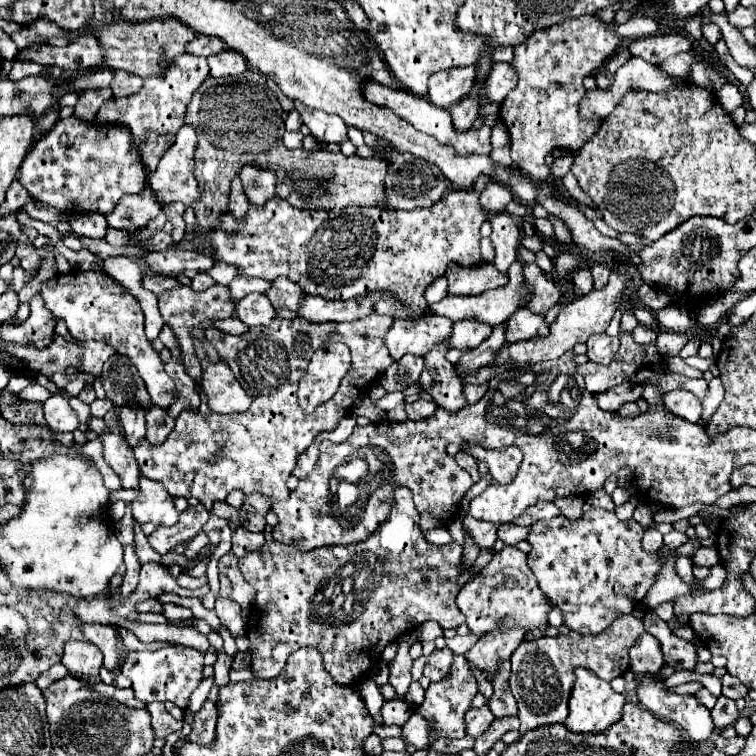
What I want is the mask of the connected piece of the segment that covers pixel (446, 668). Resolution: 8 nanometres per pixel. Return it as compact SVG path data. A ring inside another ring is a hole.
M449 648L443 650L433 650L433 654L429 656L423 674L431 680L431 682L439 682L443 678L449 676L453 666L453 652Z

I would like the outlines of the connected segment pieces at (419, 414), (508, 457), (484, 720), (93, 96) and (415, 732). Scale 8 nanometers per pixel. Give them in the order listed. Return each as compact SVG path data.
M417 400L417 402L409 402L409 404L405 404L405 412L407 412L407 416L411 418L411 420L421 420L421 418L427 418L427 416L431 416L433 412L435 412L435 408L437 408L437 404L435 402L431 402L431 400Z
M461 444L461 450L469 452L477 460L485 460L489 464L489 472L495 482L509 484L517 474L517 468L523 460L523 452L517 446L505 446L499 450L487 450L481 444Z
M481 706L481 708L469 708L469 712L465 714L465 722L467 722L467 734L471 736L479 736L481 732L485 732L485 728L489 728L489 724L495 720L493 712L489 710L489 706Z
M89 88L79 96L79 102L75 106L75 116L87 124L93 122L97 110L101 104L105 104L113 96L111 88Z
M413 714L405 724L403 724L403 742L407 746L415 746L417 750L427 748L429 744L429 732L427 732L427 724L425 720L421 720L421 716Z

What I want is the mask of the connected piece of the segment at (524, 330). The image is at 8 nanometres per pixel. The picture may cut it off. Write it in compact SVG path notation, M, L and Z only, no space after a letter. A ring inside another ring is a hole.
M519 308L517 312L513 312L513 316L507 322L507 340L521 342L533 336L545 336L547 330L549 324L543 314L533 314L527 308Z

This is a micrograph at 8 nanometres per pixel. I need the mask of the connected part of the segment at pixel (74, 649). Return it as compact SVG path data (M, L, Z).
M69 640L61 662L73 676L97 676L103 666L103 654L91 642Z

